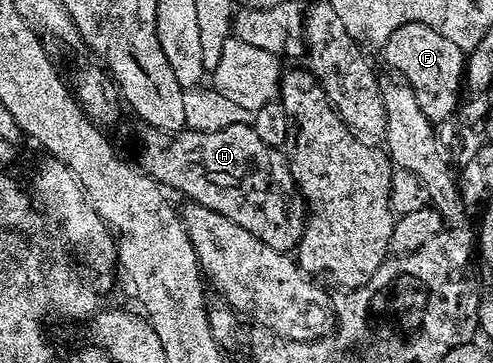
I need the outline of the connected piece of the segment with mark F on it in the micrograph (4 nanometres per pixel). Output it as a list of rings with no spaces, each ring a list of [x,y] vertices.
[[[408,22],[400,26],[400,30],[392,30],[392,34],[381,45],[380,52],[390,68],[395,68],[397,75],[416,94],[416,102],[420,110],[432,122],[446,120],[460,103],[462,88],[464,89],[464,49],[456,46],[456,42],[448,42],[440,30],[428,26],[424,22]]]

